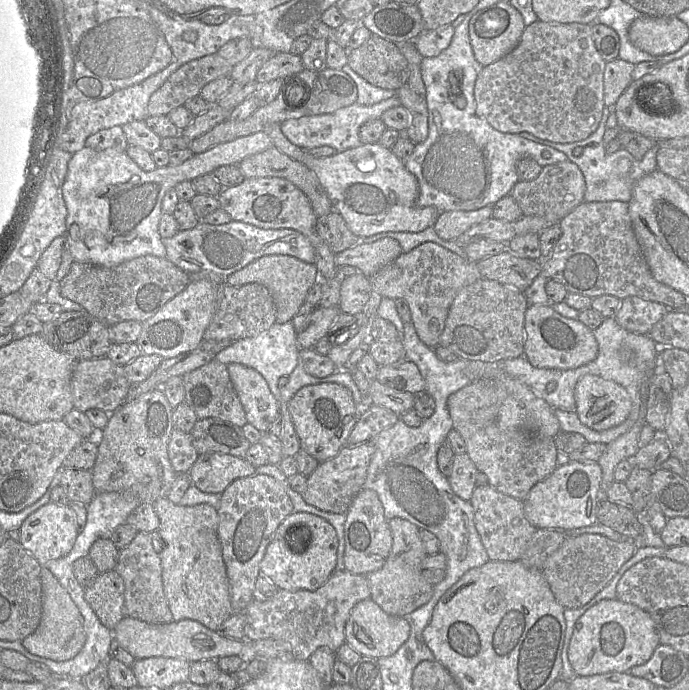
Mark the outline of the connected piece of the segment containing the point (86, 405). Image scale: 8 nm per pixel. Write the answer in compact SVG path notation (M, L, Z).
M107 356L75 362L72 372L73 406L84 413L89 409L113 413L127 400L130 385L124 366L117 365Z

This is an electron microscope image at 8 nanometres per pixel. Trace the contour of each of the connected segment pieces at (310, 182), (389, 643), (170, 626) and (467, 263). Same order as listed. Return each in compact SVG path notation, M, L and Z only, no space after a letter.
M275 146L246 157L238 166L245 179L279 177L292 182L307 196L317 217L325 216L333 210L331 200L315 172L283 154Z
M372 599L358 602L345 626L345 641L362 656L376 659L393 655L410 636L410 624L403 616L387 614Z
M125 616L113 629L115 639L135 659L149 657L182 658L189 662L217 660L226 656L238 656L246 663L256 659L253 641L234 640L212 631L191 619L172 621L165 624L150 624L139 619Z
M426 242L408 253L402 253L390 264L382 268L370 278L372 289L384 298L404 299L411 311L411 322L420 340L430 348L438 346L448 316L449 308L461 288L479 279L481 274L477 262L470 261L464 254L457 254L436 243Z

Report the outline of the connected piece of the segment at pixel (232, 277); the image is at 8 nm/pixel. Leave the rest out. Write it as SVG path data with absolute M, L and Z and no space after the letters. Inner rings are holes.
M265 255L242 269L223 278L223 282L231 286L241 286L246 283L264 285L272 295L276 306L276 323L284 324L293 319L310 288L319 281L319 273L315 264L304 262L289 255Z

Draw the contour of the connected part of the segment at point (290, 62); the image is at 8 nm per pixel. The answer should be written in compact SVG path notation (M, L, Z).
M290 52L276 53L258 71L256 81L259 84L282 78L290 80L290 85L295 84L298 79L293 79L299 72L304 70L300 55Z

